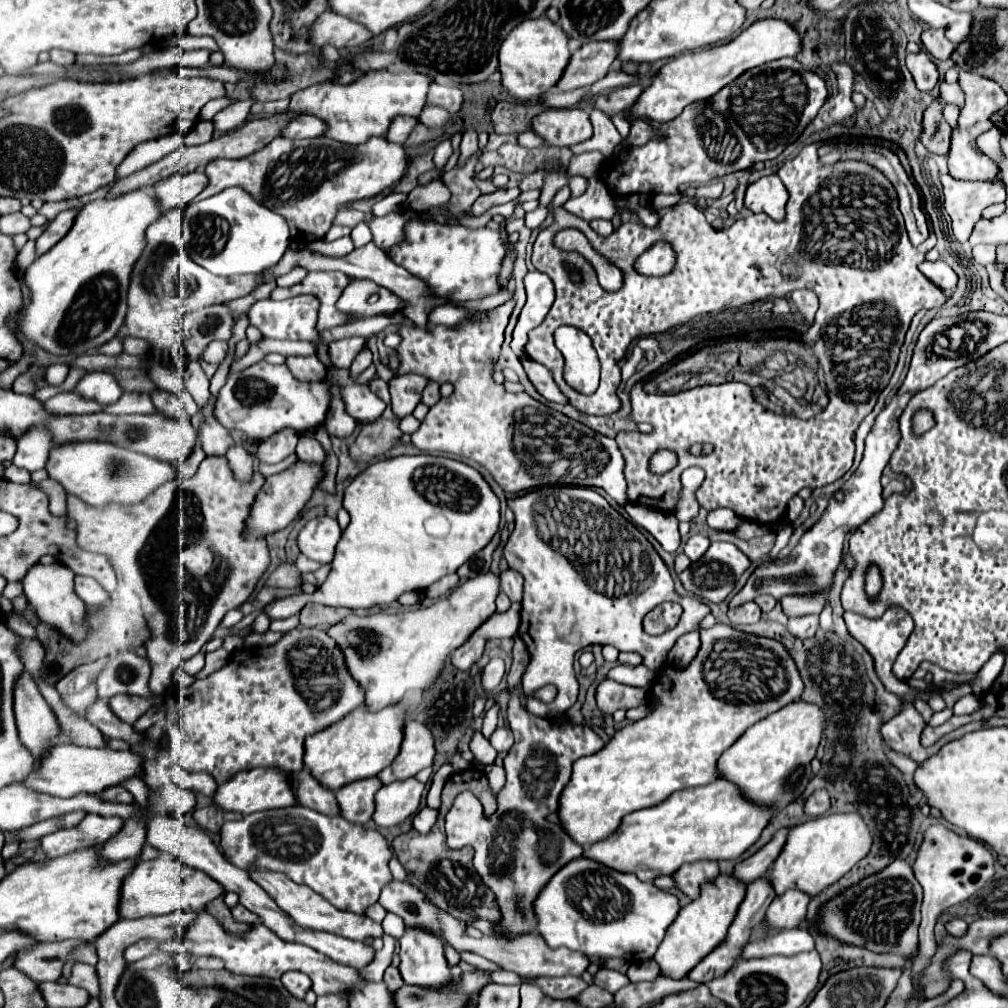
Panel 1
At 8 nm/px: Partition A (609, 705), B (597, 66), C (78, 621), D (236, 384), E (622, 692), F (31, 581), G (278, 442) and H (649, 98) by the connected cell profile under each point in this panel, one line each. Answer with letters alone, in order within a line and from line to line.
A E
B
C F
D
G
H

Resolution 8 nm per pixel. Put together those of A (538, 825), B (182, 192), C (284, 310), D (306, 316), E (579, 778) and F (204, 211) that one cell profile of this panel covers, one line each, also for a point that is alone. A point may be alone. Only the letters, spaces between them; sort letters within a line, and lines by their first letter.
A
B
C D
E
F

